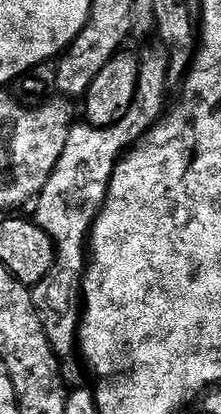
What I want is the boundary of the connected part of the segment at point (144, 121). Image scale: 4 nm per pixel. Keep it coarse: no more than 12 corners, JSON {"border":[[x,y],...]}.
{"border":[[168,53],[139,55],[109,126],[73,125],[34,220],[56,249],[31,287],[52,349],[78,346],[90,235],[114,168],[166,113]]}

